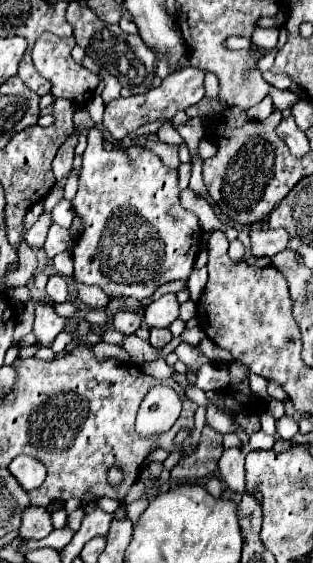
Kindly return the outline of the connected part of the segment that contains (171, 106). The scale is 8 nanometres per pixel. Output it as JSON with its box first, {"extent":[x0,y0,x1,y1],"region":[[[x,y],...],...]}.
{"extent":[103,67,205,141],"region":[[[183,67],[175,73],[171,73],[167,79],[161,81],[159,87],[143,93],[143,95],[131,95],[127,99],[119,97],[111,103],[105,105],[105,117],[103,117],[103,127],[117,139],[121,141],[127,133],[131,133],[133,129],[157,121],[159,117],[167,117],[171,119],[179,109],[187,109],[195,103],[199,103],[205,97],[205,87],[203,87],[203,79],[205,79],[203,69],[195,69],[195,67]]]}

